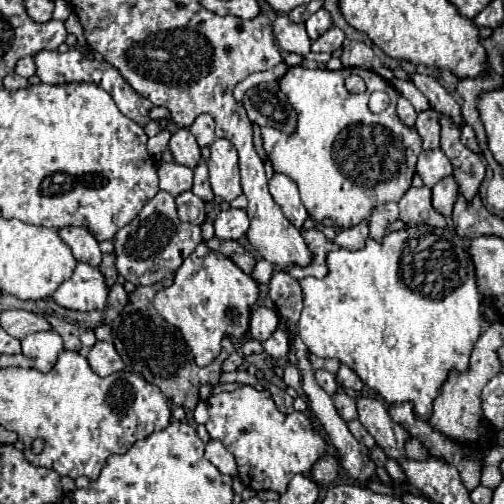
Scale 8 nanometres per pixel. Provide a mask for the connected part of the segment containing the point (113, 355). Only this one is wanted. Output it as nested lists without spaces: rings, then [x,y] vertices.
[[[97,342],[91,352],[89,352],[89,364],[91,364],[91,370],[99,376],[109,376],[113,372],[119,372],[123,370],[123,362],[121,362],[121,356],[117,354],[115,346],[111,342]]]

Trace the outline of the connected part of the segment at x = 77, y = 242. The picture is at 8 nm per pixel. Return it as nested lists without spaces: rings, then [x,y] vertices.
[[[61,228],[59,236],[69,244],[75,260],[85,262],[85,264],[95,266],[95,268],[101,264],[99,244],[87,228]]]

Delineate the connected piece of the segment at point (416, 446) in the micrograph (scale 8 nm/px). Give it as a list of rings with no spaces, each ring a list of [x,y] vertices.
[[[409,438],[407,444],[405,444],[405,456],[409,460],[427,460],[429,454],[427,450],[421,446],[421,442],[417,438]]]

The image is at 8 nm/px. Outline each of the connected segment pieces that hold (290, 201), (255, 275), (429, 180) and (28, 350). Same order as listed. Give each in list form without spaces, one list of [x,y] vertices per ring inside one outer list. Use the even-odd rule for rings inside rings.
[[[275,174],[269,180],[269,192],[273,196],[273,200],[281,206],[281,210],[285,212],[287,220],[295,226],[301,228],[303,222],[309,218],[305,206],[299,200],[299,190],[295,186],[295,182],[291,178],[287,178],[285,174]]]
[[[257,260],[255,262],[255,266],[253,266],[253,272],[249,274],[255,282],[259,282],[259,284],[267,284],[269,282],[269,278],[271,278],[271,274],[273,274],[273,266],[267,262],[267,260]]]
[[[437,148],[437,150],[425,150],[425,152],[419,154],[417,174],[421,176],[425,186],[433,188],[441,178],[451,174],[451,162],[441,152],[441,148]]]
[[[55,330],[37,332],[21,340],[21,348],[23,354],[35,362],[35,368],[39,372],[49,372],[63,352],[63,338]]]

